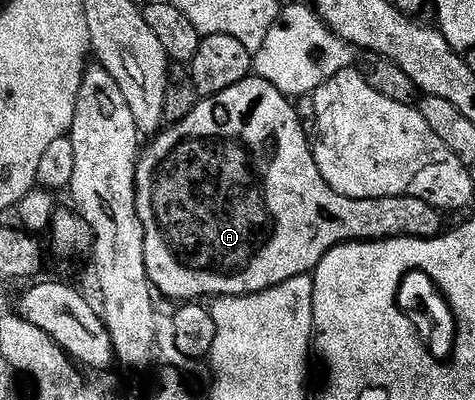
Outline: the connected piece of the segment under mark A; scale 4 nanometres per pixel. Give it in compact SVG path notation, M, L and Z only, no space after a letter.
M250 74L245 80L236 82L235 85L229 86L222 93L215 96L207 96L199 99L198 105L192 110L192 114L188 114L188 118L184 118L179 124L170 124L163 127L161 131L153 137L154 140L150 145L141 149L138 157L138 169L136 170L136 210L140 222L144 226L144 266L146 273L150 279L153 291L159 297L167 296L170 300L178 300L177 302L198 302L202 296L210 296L209 298L217 298L219 296L247 296L248 294L256 294L268 290L272 286L280 286L280 282L288 282L288 278L296 278L297 276L305 276L313 273L314 268L324 258L324 254L328 254L328 250L332 250L338 244L353 244L356 240L391 240L397 236L411 236L412 238L420 238L421 240L431 240L433 236L439 235L443 231L442 219L443 213L439 209L433 208L428 202L424 202L420 198L412 198L411 196L393 196L392 198L348 198L344 194L340 194L336 190L332 190L332 186L328 186L328 182L324 182L324 178L320 174L320 170L316 166L316 158L314 157L314 149L311 141L306 141L307 129L303 127L300 118L297 117L297 110L292 103L291 97L285 96L280 90L276 90L276 86L272 86L272 82L262 80L257 74Z

